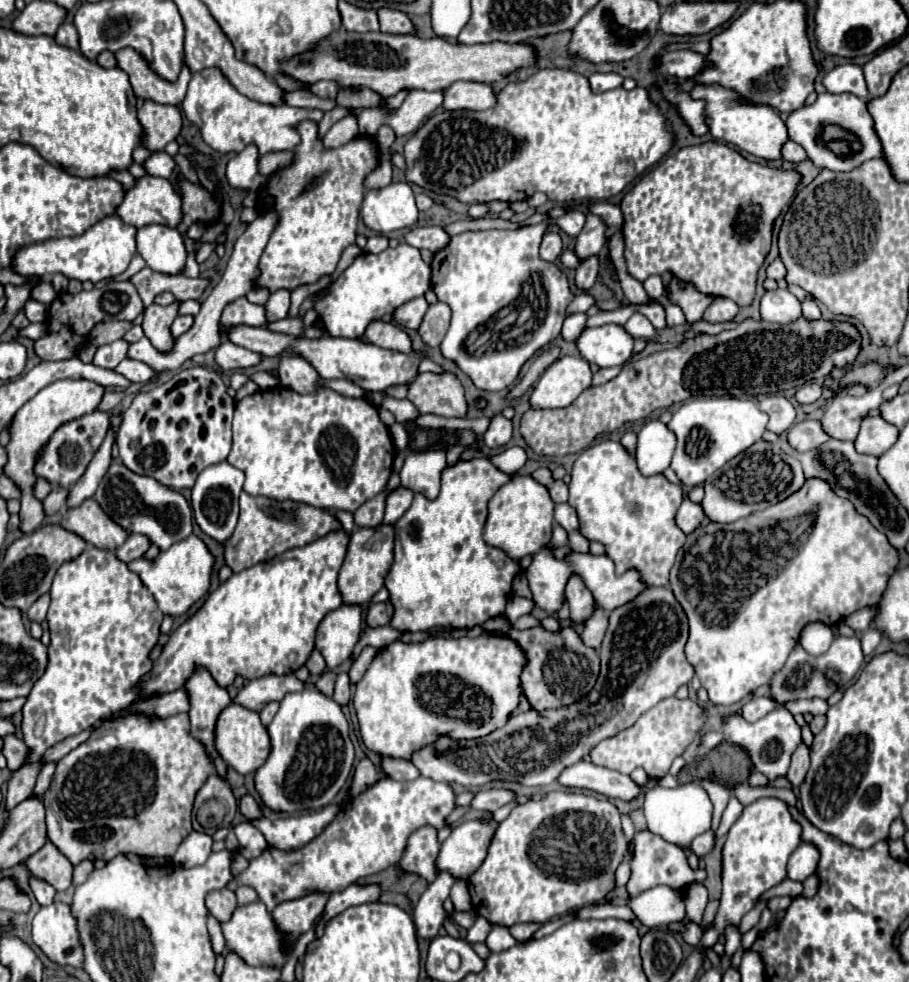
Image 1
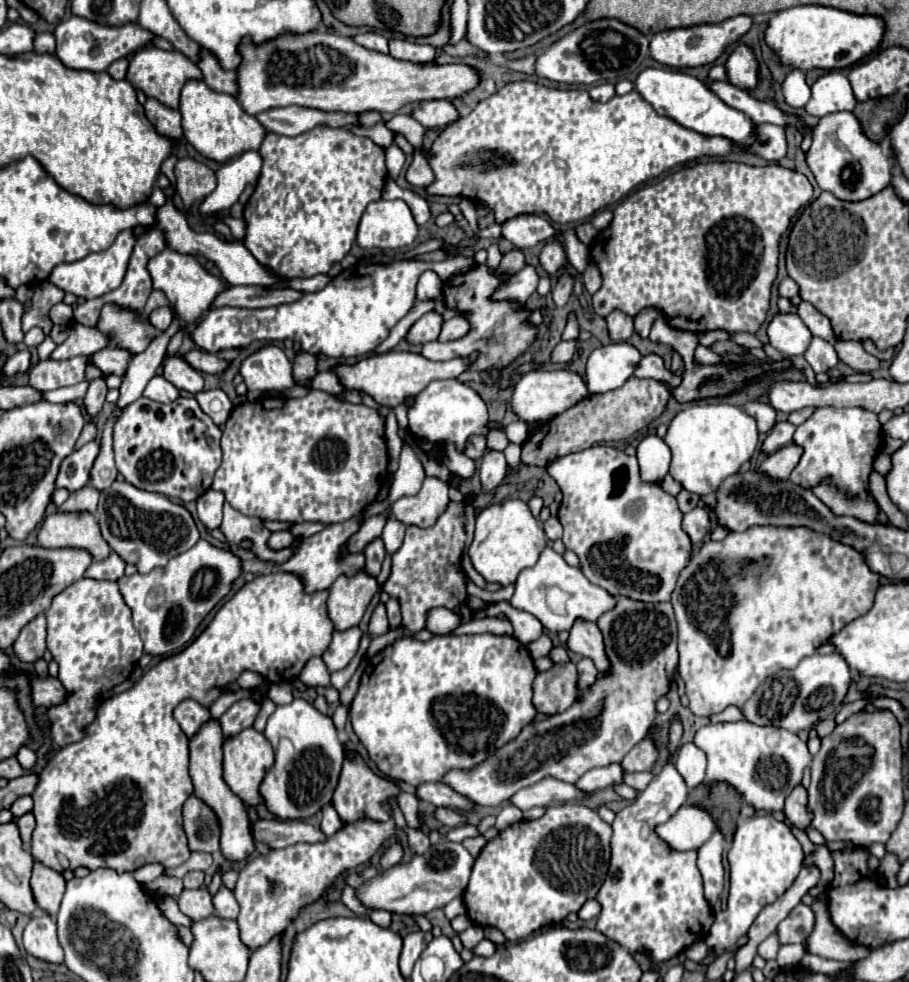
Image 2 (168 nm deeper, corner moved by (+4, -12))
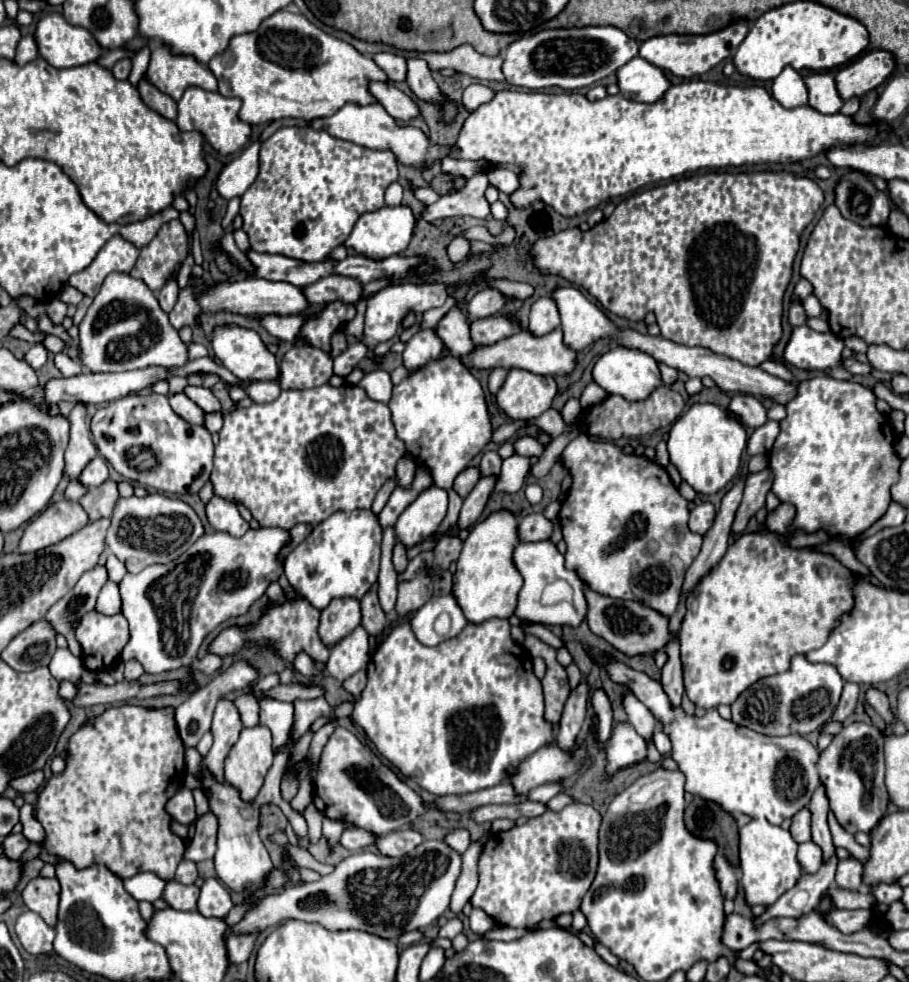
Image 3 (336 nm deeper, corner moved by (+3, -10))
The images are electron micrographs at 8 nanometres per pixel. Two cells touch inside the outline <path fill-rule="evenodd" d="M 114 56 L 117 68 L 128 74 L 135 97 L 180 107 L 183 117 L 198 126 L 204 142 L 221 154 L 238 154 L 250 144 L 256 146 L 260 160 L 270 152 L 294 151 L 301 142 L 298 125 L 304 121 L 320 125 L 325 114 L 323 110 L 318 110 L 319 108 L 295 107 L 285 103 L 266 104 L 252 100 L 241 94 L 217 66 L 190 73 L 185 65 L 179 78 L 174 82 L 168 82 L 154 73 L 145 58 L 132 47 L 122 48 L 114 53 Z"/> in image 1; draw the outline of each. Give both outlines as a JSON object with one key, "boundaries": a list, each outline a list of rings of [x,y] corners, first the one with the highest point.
{"boundaries":[[[[132,47],[122,48],[114,53],[114,56],[117,68],[121,68],[124,73],[128,74],[135,97],[158,104],[180,107],[192,77],[186,65],[181,70],[178,79],[168,82],[154,73],[145,58]]],[[[217,66],[192,73],[180,109],[183,117],[198,126],[204,142],[214,151],[221,154],[238,154],[246,146],[253,144],[258,150],[260,160],[270,152],[294,151],[301,142],[298,125],[304,121],[320,125],[325,114],[323,110],[318,110],[319,108],[295,107],[285,103],[266,104],[252,100],[241,94]]]]}

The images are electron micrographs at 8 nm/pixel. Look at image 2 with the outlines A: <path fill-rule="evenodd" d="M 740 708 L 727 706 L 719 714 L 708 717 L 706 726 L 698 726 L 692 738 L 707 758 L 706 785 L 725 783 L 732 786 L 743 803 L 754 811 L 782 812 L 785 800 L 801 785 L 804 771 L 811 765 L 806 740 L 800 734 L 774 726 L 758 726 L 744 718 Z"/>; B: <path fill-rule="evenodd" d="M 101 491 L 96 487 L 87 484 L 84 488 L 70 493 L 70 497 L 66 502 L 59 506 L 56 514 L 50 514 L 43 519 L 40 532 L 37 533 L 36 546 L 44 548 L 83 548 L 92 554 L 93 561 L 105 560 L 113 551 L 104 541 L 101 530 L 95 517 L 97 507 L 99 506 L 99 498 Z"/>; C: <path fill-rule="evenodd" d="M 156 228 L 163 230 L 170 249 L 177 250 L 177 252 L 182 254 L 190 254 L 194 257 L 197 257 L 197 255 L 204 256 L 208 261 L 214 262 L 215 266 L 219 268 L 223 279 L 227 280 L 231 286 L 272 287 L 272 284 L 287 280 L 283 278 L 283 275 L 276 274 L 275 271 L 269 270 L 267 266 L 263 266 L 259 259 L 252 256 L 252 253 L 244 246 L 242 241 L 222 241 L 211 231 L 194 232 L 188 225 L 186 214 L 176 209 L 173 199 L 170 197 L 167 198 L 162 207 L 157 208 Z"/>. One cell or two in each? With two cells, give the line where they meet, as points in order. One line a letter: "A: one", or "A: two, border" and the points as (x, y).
A: two, border (745, 719), (718, 721), (715, 723), (707, 721)
B: two, border (59, 511), (85, 510), (94, 515)
C: one

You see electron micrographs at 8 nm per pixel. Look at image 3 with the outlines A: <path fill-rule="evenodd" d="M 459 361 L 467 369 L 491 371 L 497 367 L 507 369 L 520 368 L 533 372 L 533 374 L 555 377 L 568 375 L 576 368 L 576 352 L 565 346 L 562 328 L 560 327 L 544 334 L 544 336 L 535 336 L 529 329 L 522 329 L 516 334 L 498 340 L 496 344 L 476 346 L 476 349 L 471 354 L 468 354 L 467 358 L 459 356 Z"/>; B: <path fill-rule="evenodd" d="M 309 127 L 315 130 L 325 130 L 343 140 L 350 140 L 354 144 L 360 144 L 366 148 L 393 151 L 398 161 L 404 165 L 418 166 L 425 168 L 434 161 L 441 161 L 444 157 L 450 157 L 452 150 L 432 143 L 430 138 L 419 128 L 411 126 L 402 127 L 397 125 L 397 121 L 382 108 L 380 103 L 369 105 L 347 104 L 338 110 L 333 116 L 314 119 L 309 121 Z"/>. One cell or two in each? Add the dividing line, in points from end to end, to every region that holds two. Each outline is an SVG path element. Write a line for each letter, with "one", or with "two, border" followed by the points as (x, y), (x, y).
A: one
B: one

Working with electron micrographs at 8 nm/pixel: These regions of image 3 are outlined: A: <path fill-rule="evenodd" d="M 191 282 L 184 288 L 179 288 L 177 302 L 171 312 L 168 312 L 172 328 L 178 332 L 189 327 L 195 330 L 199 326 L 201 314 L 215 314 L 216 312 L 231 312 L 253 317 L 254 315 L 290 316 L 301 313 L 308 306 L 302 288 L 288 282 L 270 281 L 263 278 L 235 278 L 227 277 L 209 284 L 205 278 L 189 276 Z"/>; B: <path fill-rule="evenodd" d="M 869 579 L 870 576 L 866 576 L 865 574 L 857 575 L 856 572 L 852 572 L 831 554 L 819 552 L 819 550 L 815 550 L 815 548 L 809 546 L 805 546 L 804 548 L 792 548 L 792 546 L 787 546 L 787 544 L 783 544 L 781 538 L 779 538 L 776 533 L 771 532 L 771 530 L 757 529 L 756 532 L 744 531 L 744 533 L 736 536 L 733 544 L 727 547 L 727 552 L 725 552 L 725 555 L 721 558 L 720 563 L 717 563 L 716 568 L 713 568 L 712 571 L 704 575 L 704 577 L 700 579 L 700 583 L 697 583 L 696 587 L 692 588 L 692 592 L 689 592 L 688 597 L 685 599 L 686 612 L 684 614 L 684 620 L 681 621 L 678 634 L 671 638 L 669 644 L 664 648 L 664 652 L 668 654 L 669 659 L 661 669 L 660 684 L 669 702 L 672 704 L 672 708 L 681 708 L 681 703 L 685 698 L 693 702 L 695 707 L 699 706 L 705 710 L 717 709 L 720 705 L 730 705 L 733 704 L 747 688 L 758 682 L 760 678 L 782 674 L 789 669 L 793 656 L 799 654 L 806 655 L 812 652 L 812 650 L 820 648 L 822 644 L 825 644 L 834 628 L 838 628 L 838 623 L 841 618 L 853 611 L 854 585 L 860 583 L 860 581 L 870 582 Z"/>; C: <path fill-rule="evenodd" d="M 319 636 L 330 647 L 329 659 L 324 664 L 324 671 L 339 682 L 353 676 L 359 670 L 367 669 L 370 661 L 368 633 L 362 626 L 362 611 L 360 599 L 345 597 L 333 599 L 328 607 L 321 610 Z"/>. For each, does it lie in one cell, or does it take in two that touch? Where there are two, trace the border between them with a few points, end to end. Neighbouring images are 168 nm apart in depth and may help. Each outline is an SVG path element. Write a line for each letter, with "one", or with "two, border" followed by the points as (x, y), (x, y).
A: one
B: two, border (673, 637), (679, 645), (679, 659), (681, 662), (685, 697)
C: two, border (361, 625), (357, 625), (330, 647)

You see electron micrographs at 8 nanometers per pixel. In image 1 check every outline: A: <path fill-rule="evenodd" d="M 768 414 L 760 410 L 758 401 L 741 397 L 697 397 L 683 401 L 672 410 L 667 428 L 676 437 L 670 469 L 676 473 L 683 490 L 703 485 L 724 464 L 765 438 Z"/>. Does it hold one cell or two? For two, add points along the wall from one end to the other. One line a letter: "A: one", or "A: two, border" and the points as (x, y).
A: one

